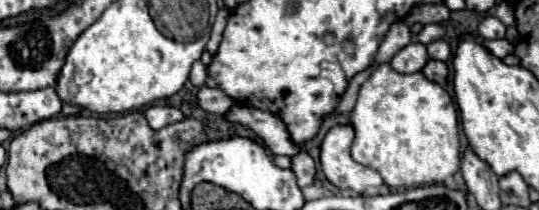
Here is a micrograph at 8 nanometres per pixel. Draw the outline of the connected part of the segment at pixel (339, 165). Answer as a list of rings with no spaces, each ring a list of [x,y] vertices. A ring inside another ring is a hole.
[[[335,126],[327,132],[321,144],[321,166],[327,180],[339,190],[353,190],[363,194],[371,186],[383,186],[383,178],[373,168],[367,168],[351,158],[353,128]]]

